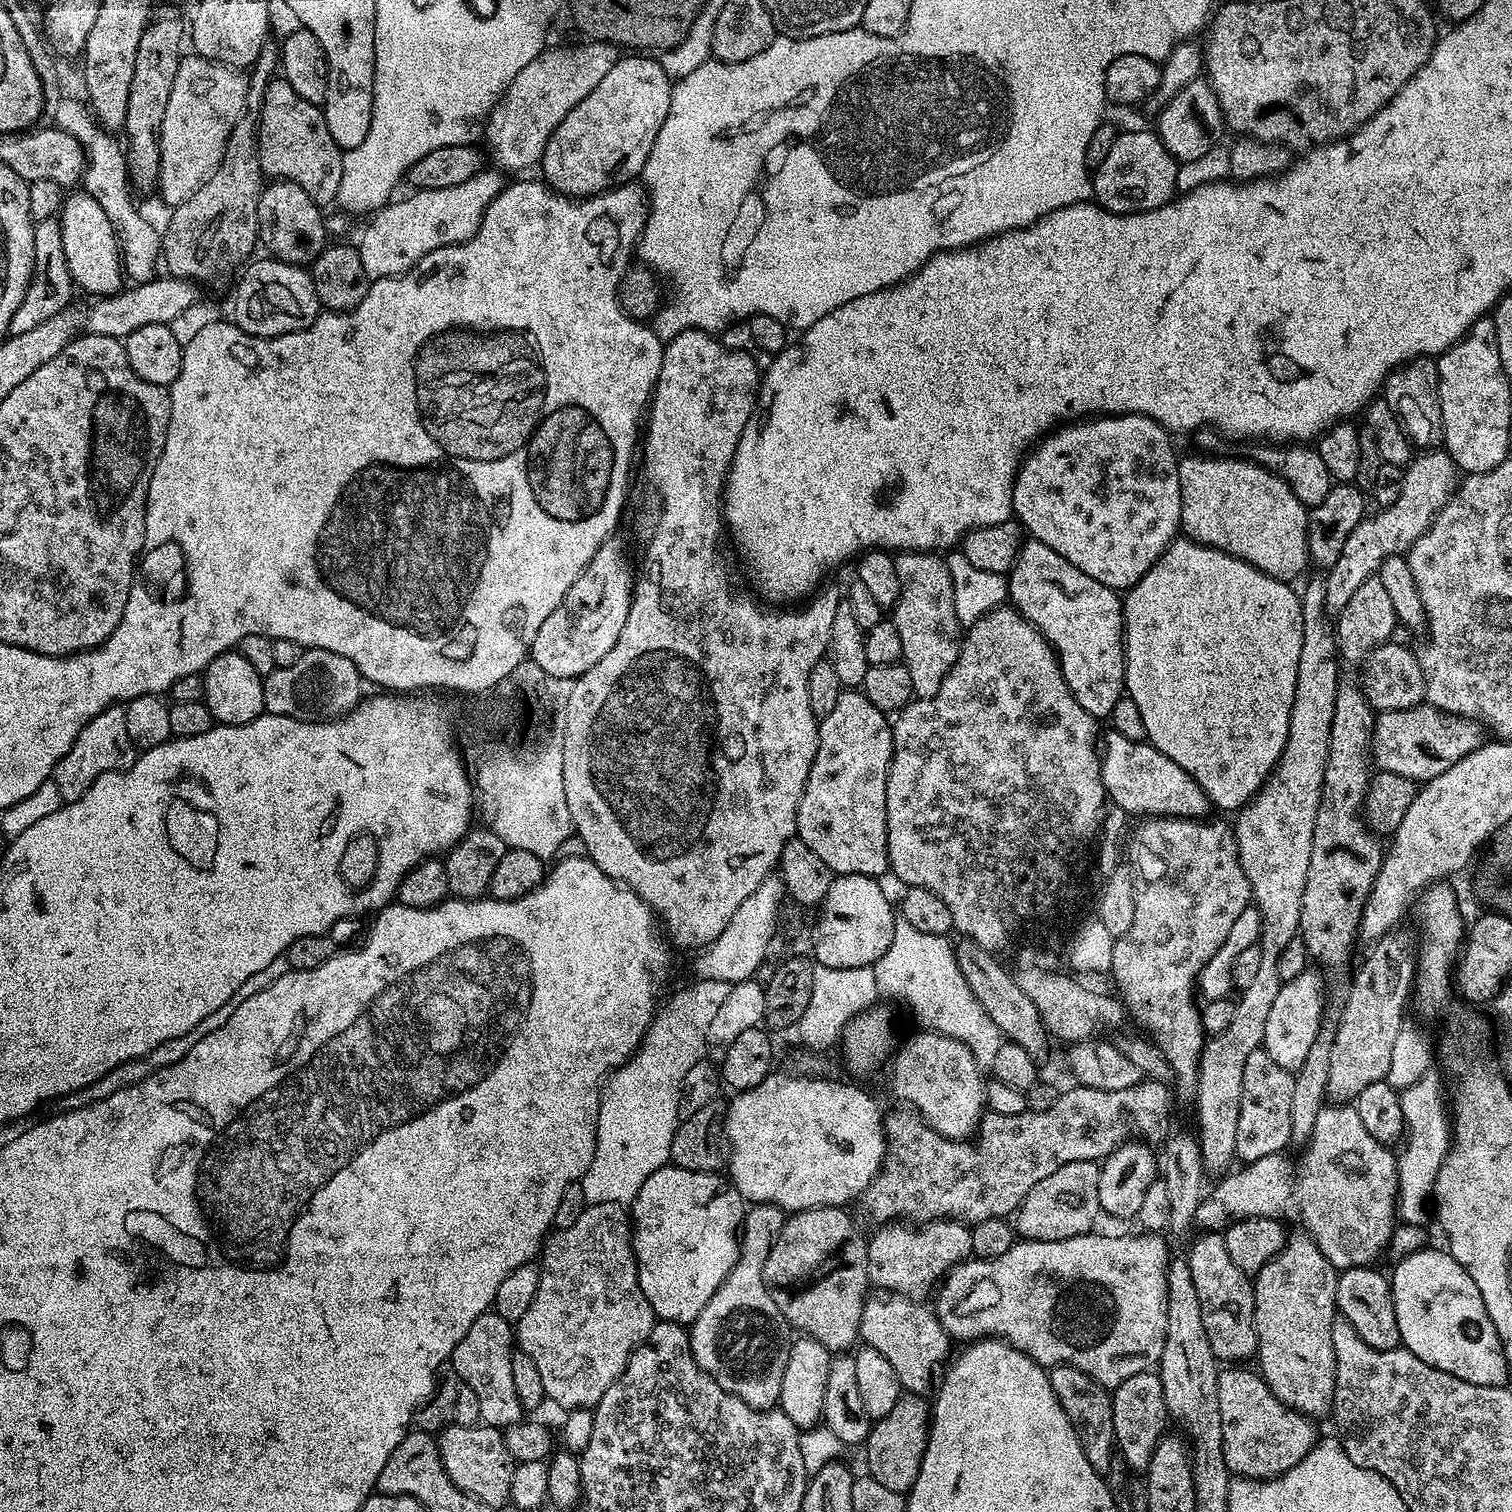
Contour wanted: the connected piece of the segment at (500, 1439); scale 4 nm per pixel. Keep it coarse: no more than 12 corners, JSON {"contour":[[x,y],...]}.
{"contour":[[449,1426],[446,1474],[481,1505],[509,1503],[516,1464],[501,1429]]}

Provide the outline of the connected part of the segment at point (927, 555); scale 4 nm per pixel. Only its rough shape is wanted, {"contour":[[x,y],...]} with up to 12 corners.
{"contour":[[900,552],[890,619],[912,695],[938,694],[960,653],[947,563]]}

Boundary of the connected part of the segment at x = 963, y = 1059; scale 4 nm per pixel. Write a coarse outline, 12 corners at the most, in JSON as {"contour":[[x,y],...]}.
{"contour":[[918,1032],[892,1084],[947,1140],[982,1120],[981,1065],[962,1042]]}

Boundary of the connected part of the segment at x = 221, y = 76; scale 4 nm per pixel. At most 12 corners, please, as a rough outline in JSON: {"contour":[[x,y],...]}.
{"contour":[[181,55],[160,127],[158,193],[186,202],[224,161],[248,79]]}

